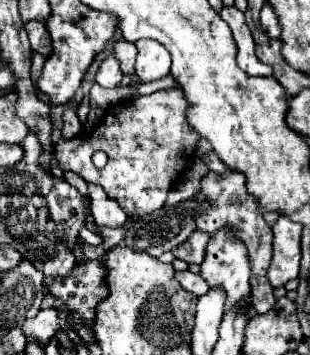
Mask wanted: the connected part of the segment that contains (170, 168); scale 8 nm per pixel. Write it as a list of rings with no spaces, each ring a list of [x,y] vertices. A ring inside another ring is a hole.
[[[180,88],[158,90],[150,96],[120,102],[106,112],[94,130],[70,140],[60,138],[56,142],[54,138],[58,164],[62,170],[76,172],[86,182],[102,186],[110,198],[118,200],[128,216],[146,216],[164,206],[170,188],[196,156],[200,136],[188,124],[188,108],[190,104]],[[96,150],[108,154],[108,164],[104,168],[92,164],[92,154]]]

